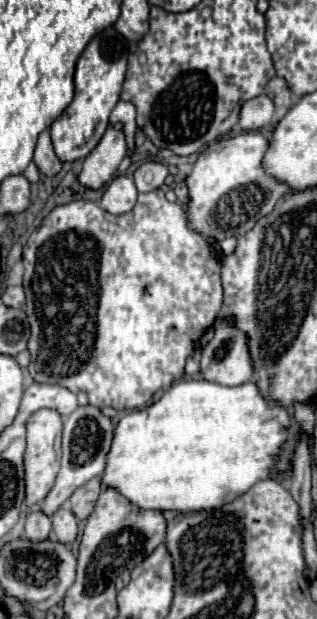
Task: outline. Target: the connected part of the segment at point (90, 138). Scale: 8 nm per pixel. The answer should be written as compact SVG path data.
M105 28L83 50L75 70L75 98L65 112L51 124L51 140L61 162L85 158L101 140L109 126L109 114L119 102L127 70L127 40L115 30Z

